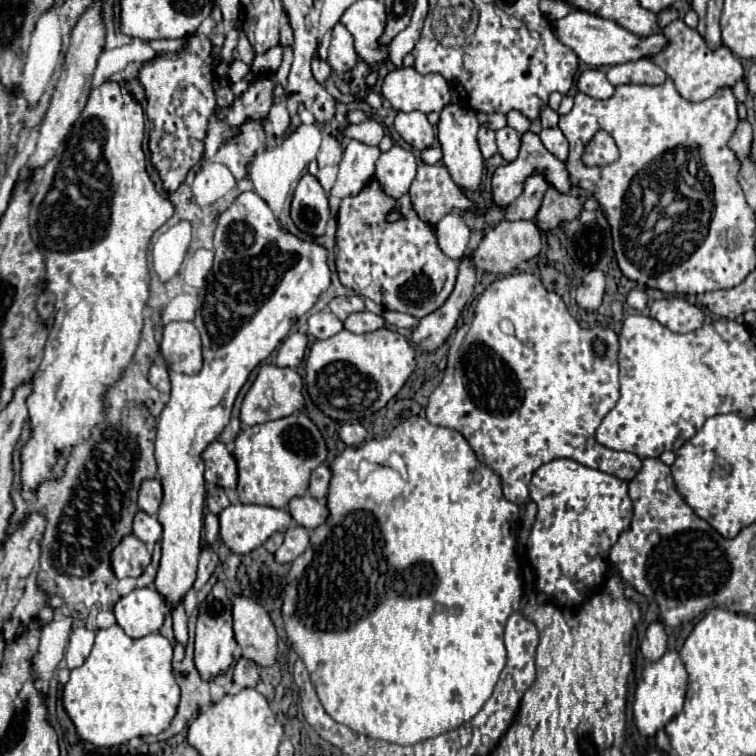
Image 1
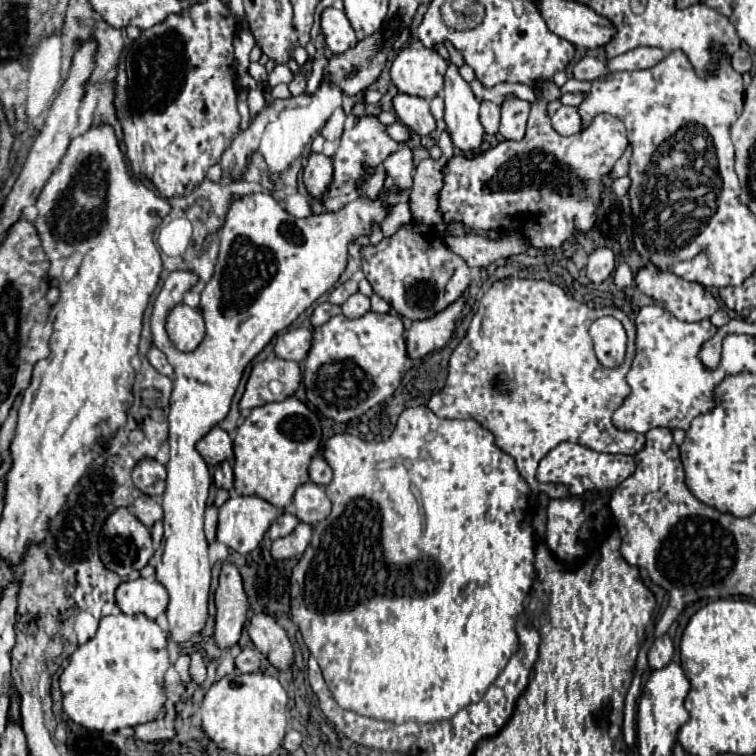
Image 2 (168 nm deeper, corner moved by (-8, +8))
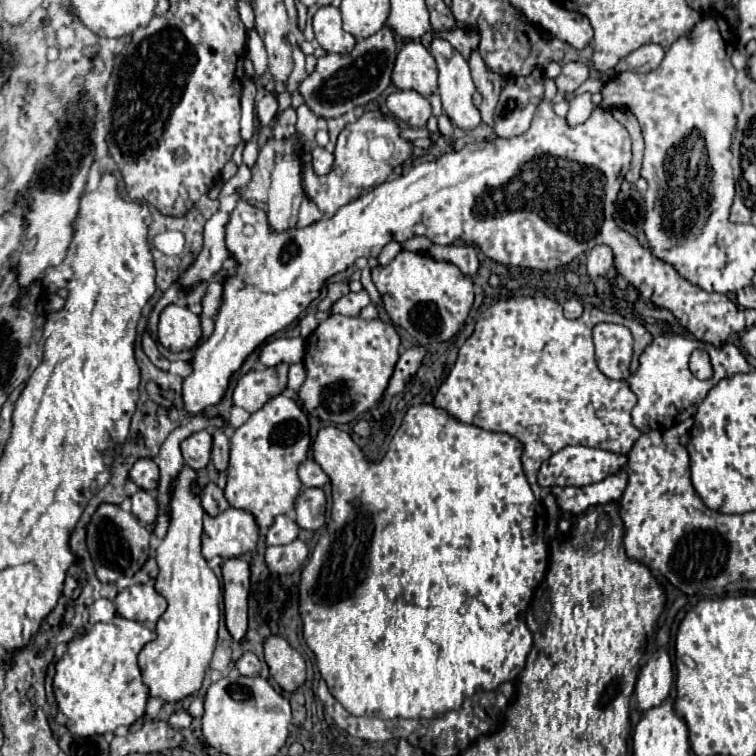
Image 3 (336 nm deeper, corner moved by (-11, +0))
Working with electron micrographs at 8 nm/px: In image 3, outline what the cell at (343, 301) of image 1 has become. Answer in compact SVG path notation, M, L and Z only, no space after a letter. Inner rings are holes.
M326 283L326 293L324 293L324 297L320 299L320 303L318 303L318 309L320 311L328 311L328 307L336 301L336 299L340 299L342 295L346 295L350 289L348 289L348 283Z

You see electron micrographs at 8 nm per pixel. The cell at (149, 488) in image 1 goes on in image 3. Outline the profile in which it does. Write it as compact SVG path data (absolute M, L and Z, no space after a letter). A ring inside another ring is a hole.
M140 459L130 469L130 479L144 491L154 491L158 487L158 465L154 459Z

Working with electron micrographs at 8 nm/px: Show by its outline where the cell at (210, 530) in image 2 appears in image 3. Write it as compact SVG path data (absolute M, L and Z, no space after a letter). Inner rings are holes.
M208 483L202 491L202 507L208 515L218 515L222 511L226 511L230 505L222 495L222 489L216 483Z

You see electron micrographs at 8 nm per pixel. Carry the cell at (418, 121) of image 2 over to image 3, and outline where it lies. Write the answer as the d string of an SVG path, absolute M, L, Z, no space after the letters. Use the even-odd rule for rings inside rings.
M416 91L390 93L386 99L386 107L398 121L410 127L426 127L426 121L432 115L430 101Z

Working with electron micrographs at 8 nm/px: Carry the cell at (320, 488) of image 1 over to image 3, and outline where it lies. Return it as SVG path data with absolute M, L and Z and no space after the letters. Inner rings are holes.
M310 457L298 465L298 475L306 487L324 487L324 483L328 483L328 475Z

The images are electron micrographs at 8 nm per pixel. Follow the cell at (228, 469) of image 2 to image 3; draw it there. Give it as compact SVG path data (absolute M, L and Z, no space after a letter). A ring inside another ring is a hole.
M214 429L212 431L212 461L216 469L226 469L228 467L228 453L230 453L230 441L224 435L224 429Z

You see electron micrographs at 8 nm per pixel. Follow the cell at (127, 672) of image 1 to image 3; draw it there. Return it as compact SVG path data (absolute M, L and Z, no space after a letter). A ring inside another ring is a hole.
M114 617L110 623L94 623L92 629L74 637L68 643L66 653L56 661L56 675L54 675L54 697L58 709L66 715L66 727L80 737L114 733L120 725L132 725L136 719L144 715L148 705L148 689L142 683L140 667L138 667L138 653L140 649L154 639L154 631L146 629L138 621L128 621L122 617Z

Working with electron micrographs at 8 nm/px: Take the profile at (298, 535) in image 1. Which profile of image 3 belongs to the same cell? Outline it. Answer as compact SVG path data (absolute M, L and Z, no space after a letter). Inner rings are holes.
M296 539L288 545L278 545L278 547L268 547L266 549L266 565L272 573L276 575L290 575L296 569L304 565L308 557L308 547Z

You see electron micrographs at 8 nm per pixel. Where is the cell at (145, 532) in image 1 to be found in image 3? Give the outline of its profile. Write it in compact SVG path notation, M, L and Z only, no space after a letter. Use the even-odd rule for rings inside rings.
M138 489L132 497L132 513L146 525L152 525L156 521L156 515L158 515L158 505L156 505L156 499L152 493L144 491L144 489Z

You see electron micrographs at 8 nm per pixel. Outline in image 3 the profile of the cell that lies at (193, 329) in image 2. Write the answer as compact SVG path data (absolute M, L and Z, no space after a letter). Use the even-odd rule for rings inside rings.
M172 303L162 309L158 321L158 341L172 353L188 351L202 337L200 317L186 305Z

